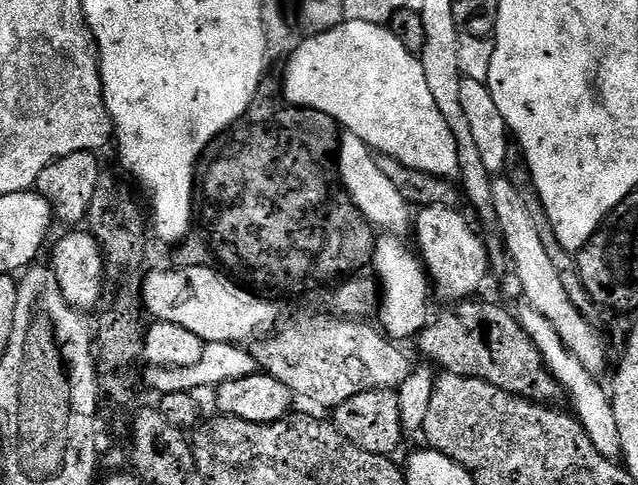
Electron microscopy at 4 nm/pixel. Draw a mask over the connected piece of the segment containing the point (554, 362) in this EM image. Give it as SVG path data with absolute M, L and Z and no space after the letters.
M522 306L522 311L519 311L519 320L521 328L529 334L529 339L539 349L539 353L545 362L545 368L548 369L561 384L561 390L573 402L572 410L575 412L576 418L579 420L583 430L591 437L591 441L595 445L595 449L599 449L599 453L603 453L603 457L617 461L621 459L621 442L619 441L619 425L615 425L615 413L613 412L613 401L608 390L605 391L596 383L594 374L587 369L583 369L580 361L566 349L563 341L559 337L559 333L555 333L555 325L551 325L551 321L547 321L547 317L543 317L543 313L539 313L531 306Z

